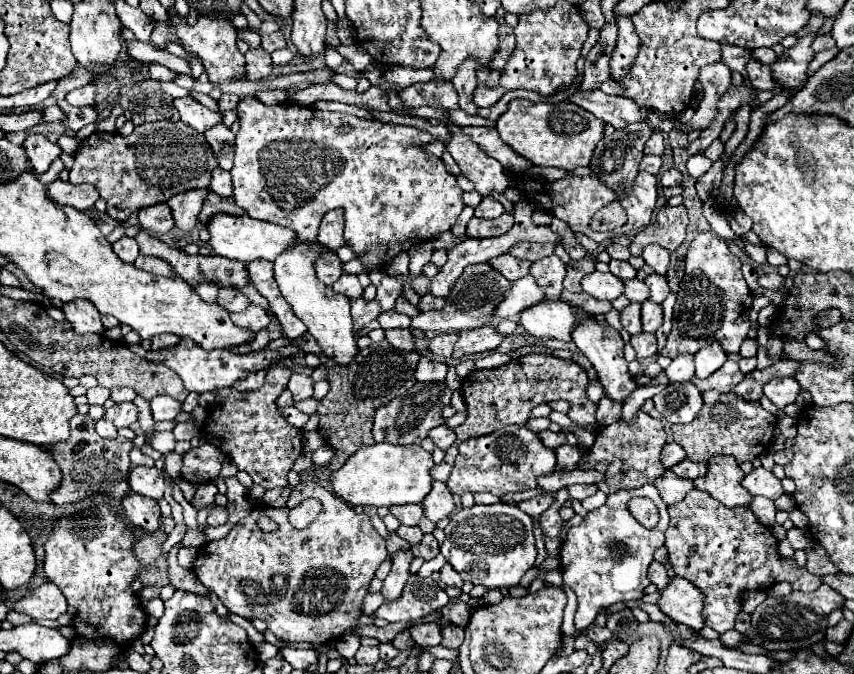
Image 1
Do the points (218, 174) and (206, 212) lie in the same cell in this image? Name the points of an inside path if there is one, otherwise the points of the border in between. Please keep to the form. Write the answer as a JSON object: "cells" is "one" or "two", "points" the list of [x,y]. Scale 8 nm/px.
{"cells":"two","points":[[210,190],[213,191],[213,193],[220,195],[221,197],[229,198],[232,196]]}

